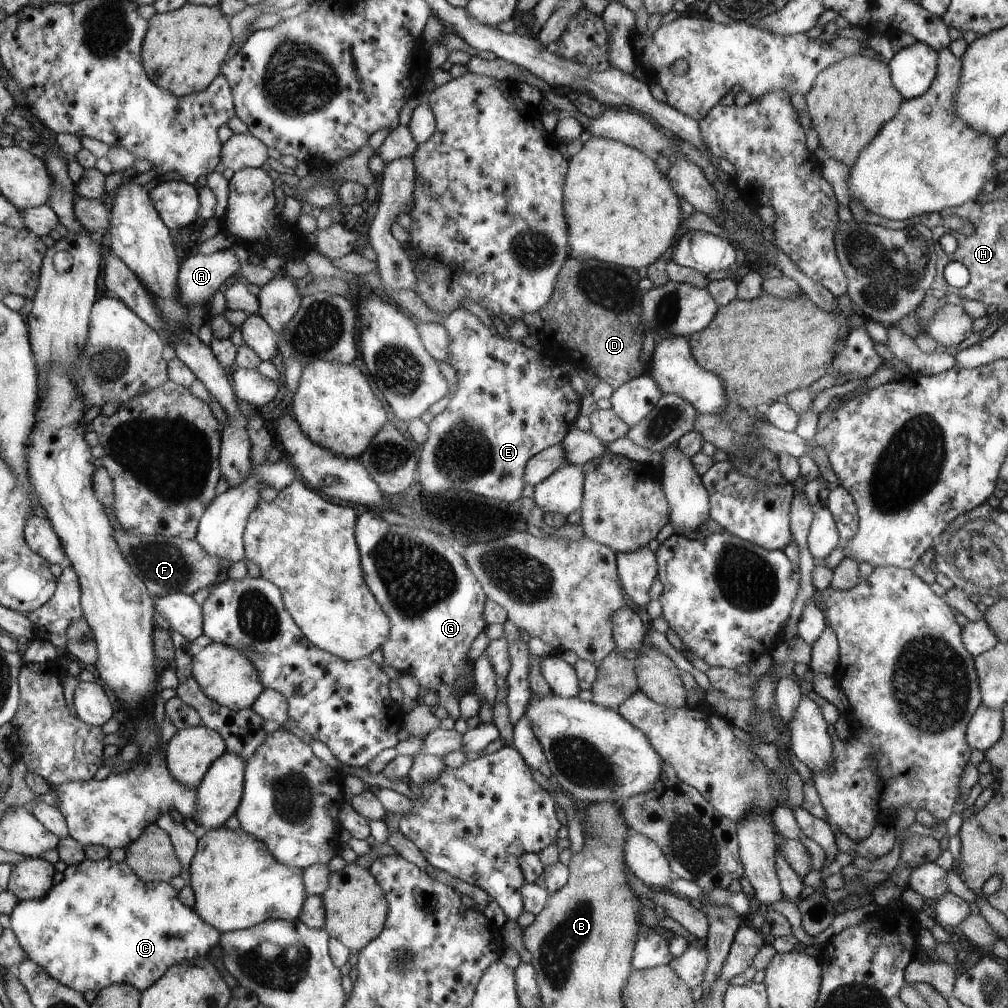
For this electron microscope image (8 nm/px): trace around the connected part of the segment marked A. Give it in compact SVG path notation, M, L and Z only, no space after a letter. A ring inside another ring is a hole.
M235 247L214 252L210 256L198 253L188 257L178 270L182 304L189 309L197 304L207 305L224 282L240 273L240 266Z

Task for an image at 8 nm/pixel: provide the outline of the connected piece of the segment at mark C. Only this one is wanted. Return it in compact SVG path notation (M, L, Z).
M108 857L100 861L85 859L81 864L68 866L64 871L62 881L54 884L54 887L50 888L50 891L46 892L45 896L19 901L9 916L12 932L18 937L18 944L26 953L27 959L40 965L50 977L56 978L62 985L66 985L68 988L76 990L76 992L92 990L98 993L114 984L130 984L142 992L157 983L158 978L161 978L174 964L182 963L184 960L206 957L210 951L218 947L221 941L221 934L216 928L206 924L206 921L203 921L193 908L184 906L180 902L179 891L173 888L171 884L162 882L146 883L124 861L122 863L113 862Z

